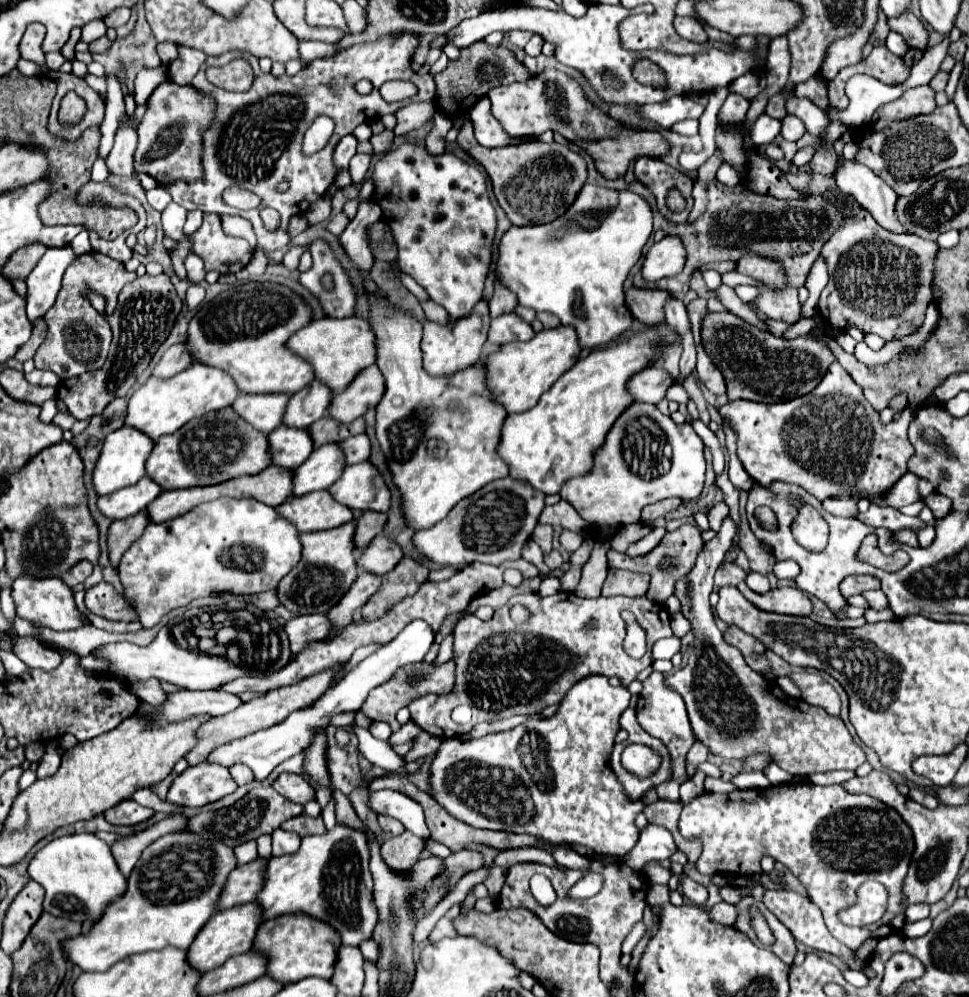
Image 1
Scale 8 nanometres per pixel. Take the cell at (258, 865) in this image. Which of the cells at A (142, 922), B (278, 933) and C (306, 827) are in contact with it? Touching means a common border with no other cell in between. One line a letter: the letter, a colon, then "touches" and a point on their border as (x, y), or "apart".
A: touches (223, 886)
B: apart
C: apart

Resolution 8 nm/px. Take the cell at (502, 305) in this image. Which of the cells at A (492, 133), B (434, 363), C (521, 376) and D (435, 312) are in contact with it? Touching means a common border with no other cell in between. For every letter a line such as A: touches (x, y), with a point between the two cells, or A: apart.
A: apart
B: touches (488, 310)
C: apart
D: apart

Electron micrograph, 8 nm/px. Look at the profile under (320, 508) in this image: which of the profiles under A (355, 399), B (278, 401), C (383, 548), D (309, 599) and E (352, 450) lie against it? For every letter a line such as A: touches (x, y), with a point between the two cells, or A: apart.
A: apart
B: apart
C: apart
D: touches (332, 527)
E: apart

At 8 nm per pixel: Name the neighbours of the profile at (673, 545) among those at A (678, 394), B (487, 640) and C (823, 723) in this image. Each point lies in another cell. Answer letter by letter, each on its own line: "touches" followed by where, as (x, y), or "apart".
A: apart
B: touches (653, 600)
C: touches (688, 571)

